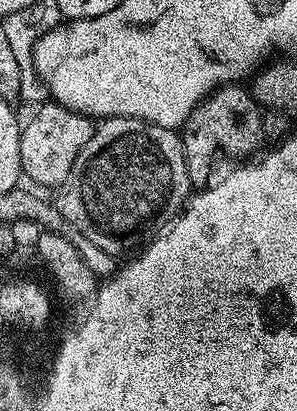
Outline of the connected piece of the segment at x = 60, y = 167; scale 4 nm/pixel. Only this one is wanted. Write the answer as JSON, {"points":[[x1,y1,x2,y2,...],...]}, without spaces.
{"points":[[47,102,30,121,21,125,20,162,25,179,39,184,42,188,61,189,63,182,72,170,72,162,80,154,80,150,92,138,95,121,89,116,81,116,72,112,62,104]]}

